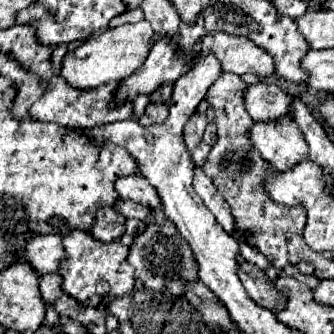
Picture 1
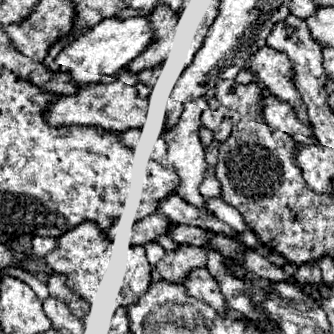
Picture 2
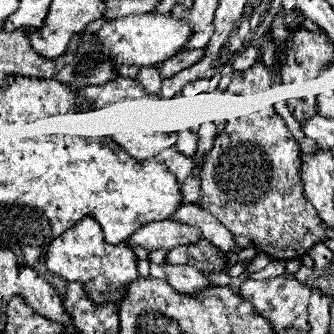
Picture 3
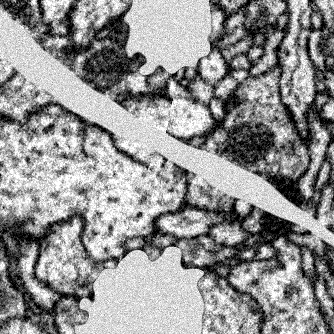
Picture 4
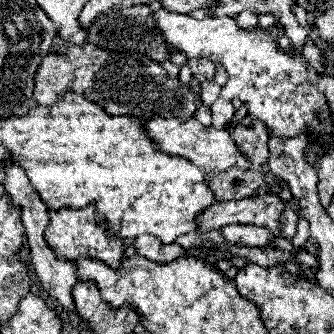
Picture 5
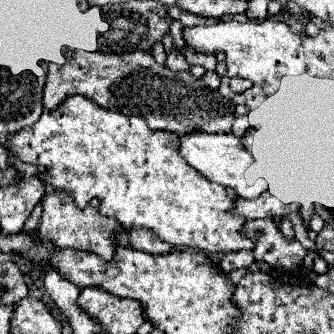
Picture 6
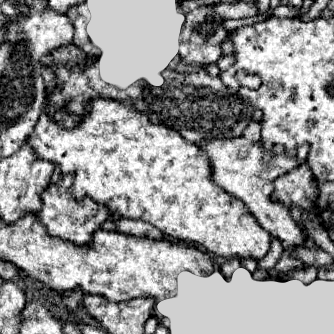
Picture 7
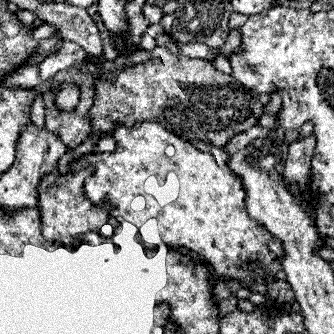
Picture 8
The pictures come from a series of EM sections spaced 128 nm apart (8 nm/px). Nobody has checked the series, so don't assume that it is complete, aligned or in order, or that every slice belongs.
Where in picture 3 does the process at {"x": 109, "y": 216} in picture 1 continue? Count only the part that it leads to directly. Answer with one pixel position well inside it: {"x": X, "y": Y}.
{"x": 159, "y": 235}

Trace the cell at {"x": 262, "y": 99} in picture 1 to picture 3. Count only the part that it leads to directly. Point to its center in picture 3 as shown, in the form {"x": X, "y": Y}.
{"x": 328, "y": 133}

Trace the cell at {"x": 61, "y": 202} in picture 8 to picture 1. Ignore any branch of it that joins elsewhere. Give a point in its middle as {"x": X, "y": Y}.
{"x": 89, "y": 267}

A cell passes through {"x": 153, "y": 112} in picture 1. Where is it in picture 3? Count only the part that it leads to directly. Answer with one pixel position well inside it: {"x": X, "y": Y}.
{"x": 149, "y": 76}

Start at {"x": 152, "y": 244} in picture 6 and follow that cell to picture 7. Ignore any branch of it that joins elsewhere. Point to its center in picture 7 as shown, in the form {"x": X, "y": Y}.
{"x": 127, "y": 227}

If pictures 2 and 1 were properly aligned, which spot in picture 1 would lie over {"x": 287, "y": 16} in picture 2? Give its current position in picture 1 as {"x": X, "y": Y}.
{"x": 289, "y": 16}

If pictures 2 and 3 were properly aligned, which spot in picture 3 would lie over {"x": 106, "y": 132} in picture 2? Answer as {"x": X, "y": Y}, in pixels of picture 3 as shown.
{"x": 102, "y": 148}

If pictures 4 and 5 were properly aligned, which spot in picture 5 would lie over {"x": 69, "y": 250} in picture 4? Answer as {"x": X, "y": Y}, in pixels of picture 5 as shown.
{"x": 78, "y": 231}

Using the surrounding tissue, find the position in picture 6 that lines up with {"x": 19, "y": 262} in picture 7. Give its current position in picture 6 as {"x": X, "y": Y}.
{"x": 19, "y": 262}

